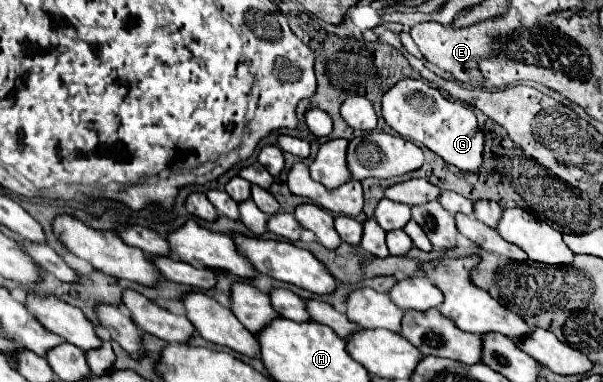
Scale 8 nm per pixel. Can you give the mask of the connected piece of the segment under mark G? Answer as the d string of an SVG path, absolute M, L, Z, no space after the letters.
M400 80L382 98L382 116L402 138L414 140L430 148L444 162L460 168L462 172L478 174L484 156L484 132L478 126L474 112L462 102L446 100L438 88L422 80Z

